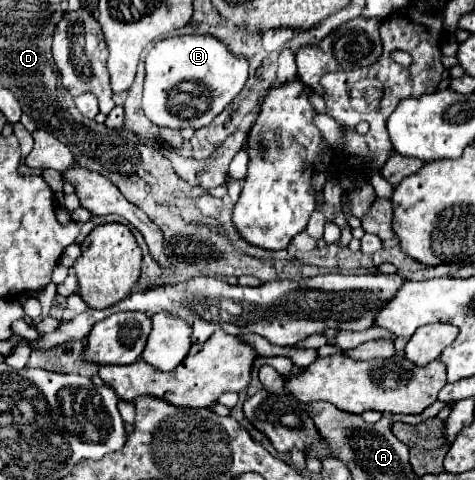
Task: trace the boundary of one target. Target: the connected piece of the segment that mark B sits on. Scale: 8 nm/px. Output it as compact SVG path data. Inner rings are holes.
M182 34L158 40L146 56L146 80L142 108L144 114L158 126L170 128L202 128L208 126L244 88L248 80L248 62L244 56L236 56L230 48L210 34ZM180 82L198 82L210 90L208 108L190 108L190 104L180 104L174 94Z

